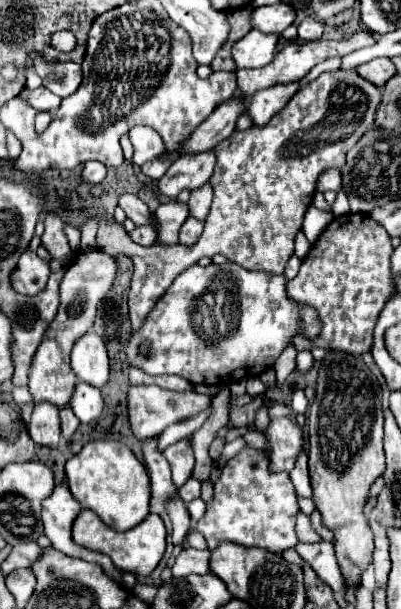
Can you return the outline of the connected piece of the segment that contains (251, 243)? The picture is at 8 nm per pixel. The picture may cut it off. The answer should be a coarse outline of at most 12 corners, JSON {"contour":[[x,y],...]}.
{"contour":[[322,73],[266,127],[216,145],[214,201],[192,245],[128,255],[136,331],[202,257],[284,273],[316,181],[342,169],[382,93]]}

